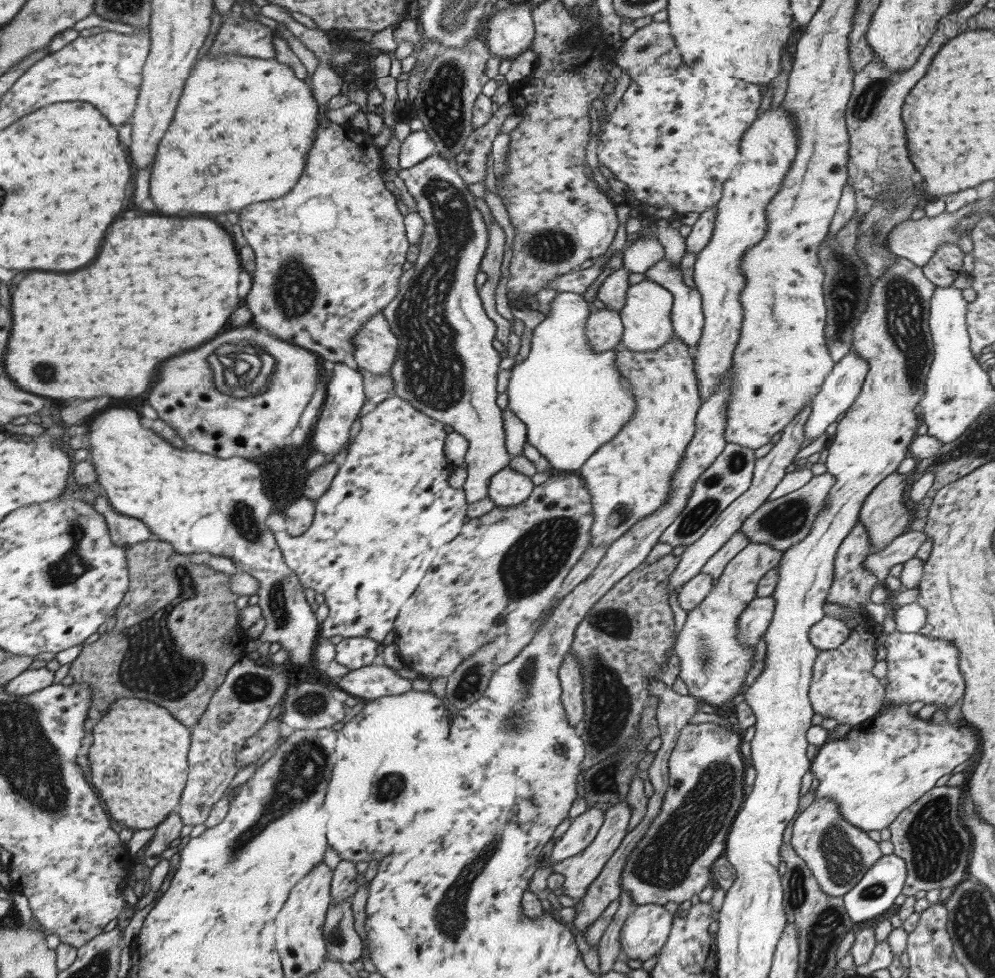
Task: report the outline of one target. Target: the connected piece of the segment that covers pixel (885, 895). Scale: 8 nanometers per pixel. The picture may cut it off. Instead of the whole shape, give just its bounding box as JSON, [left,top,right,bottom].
[842,854,907,923]

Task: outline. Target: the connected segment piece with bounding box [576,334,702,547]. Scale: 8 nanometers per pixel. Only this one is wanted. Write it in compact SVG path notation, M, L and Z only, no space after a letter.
M674 334L674 337L668 339L666 344L658 347L654 352L632 352L632 349L622 344L618 344L614 349L618 357L616 367L624 377L624 386L634 393L636 412L629 424L626 424L611 441L596 450L576 472L584 479L584 488L590 495L595 516L589 547L602 544L610 546L636 523L651 515L652 512L658 511L670 500L668 496L672 494L671 480L675 478L679 464L683 463L688 443L696 433L695 419L702 404L690 347L685 345L680 337Z

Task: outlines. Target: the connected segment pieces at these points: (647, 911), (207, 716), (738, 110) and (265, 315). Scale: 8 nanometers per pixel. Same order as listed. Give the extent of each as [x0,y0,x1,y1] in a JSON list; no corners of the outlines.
[[621,904,675,962],[176,656,289,825],[597,64,764,220],[240,121,410,364]]

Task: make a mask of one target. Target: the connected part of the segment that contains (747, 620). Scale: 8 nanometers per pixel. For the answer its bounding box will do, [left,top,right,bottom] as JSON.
[738,595,775,647]

